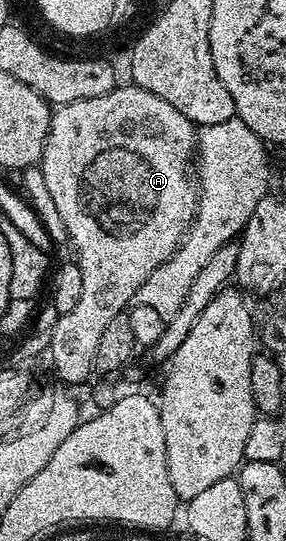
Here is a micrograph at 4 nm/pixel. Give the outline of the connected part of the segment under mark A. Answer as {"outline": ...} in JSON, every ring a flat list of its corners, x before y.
{"outline":[[118,86,110,90,102,98,82,98,78,102,59,105,52,112,52,121,48,126,48,137,44,142,44,152,40,155,38,167,42,170,42,178,46,178,46,186,50,189,50,198,54,198,54,206,58,210,60,224,68,231,68,236,72,239,72,244,76,247,75,263,80,265,82,270,82,298,78,298,78,303,74,310,60,313,58,322,54,326,54,335,50,338,48,347,48,359,57,374,57,376,68,384,80,384,89,374,93,373,94,354,98,354,98,342,102,339,102,330,106,330,110,318,121,315,135,301,136,291,166,262,176,253,183,239,188,234,192,226,192,219,196,215,196,206,198,203,198,184,190,171,190,165,194,160,194,149,196,147,197,129,192,121,186,118,186,114,178,114,170,102,162,102,150,90,142,90,135,86]]}

